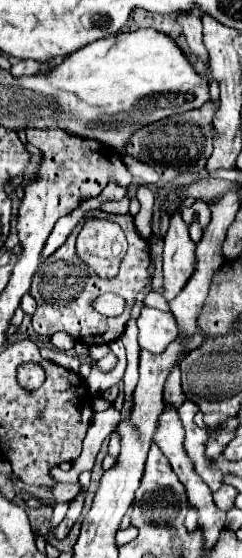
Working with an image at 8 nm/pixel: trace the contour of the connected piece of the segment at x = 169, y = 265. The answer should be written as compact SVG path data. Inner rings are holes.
M180 213L170 219L170 229L164 237L164 299L170 303L188 283L196 267L196 245L190 239L188 225L182 221Z

